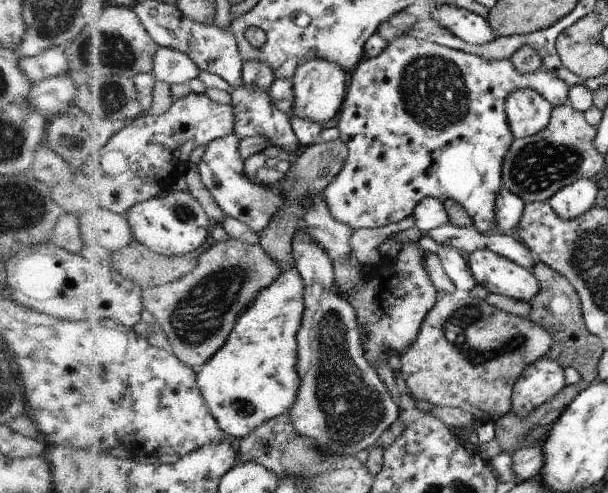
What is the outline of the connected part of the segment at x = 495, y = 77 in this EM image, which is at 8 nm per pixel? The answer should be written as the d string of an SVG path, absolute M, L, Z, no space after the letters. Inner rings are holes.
M407 34L390 40L388 45L386 45L386 49L380 55L361 61L348 76L346 97L344 97L344 102L340 107L335 122L340 130L340 138L346 143L347 159L344 167L338 173L336 181L324 191L326 201L328 201L334 217L340 223L352 227L353 230L357 230L358 228L374 229L386 224L402 221L405 217L412 216L413 212L416 211L417 204L421 200L424 200L425 197L438 198L443 201L446 198L450 198L464 207L478 231L485 233L498 231L496 199L497 193L501 191L502 187L502 162L504 157L506 157L506 153L508 153L508 149L510 149L510 145L515 140L512 131L510 131L508 116L505 113L505 100L508 99L510 93L524 87L537 90L542 97L546 98L546 101L551 102L554 106L568 103L568 85L560 77L556 77L552 71L548 71L546 67L540 66L538 71L522 75L522 73L518 73L513 61L509 59L488 61L484 57L476 57L476 55L472 55L471 53L462 53L462 51L458 51L457 49L452 49L432 41L410 37Z

